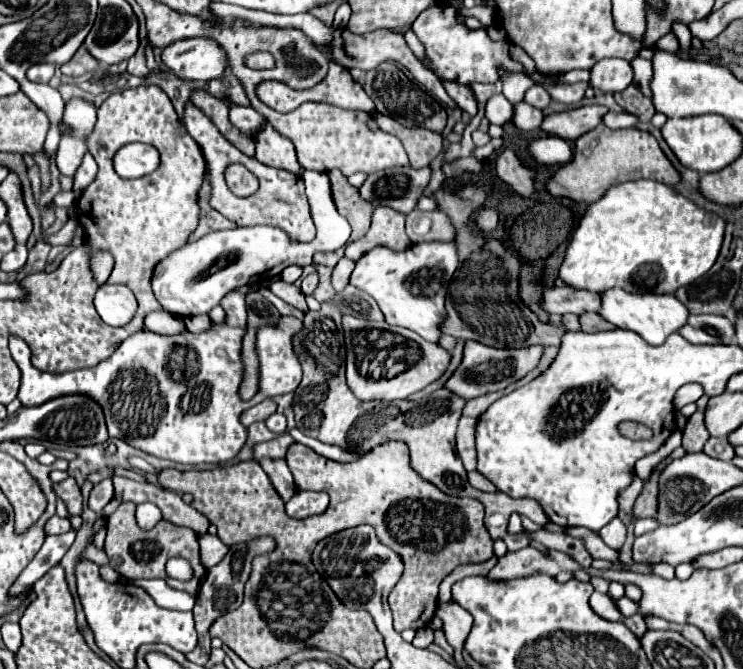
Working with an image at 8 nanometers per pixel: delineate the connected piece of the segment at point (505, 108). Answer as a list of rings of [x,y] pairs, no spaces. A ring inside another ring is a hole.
[[[493,95],[485,105],[485,117],[493,125],[503,125],[511,121],[511,115],[513,115],[513,105],[503,95]]]

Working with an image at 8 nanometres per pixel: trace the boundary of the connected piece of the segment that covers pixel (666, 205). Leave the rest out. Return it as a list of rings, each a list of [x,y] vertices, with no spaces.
[[[639,179],[639,181],[629,181],[629,183],[619,183],[615,187],[611,187],[599,201],[591,203],[587,207],[587,211],[583,213],[583,217],[579,219],[577,227],[573,229],[571,233],[571,239],[567,243],[567,251],[565,251],[565,259],[559,267],[559,279],[565,283],[565,285],[571,285],[571,287],[579,287],[579,289],[587,289],[587,291],[595,291],[595,293],[603,293],[607,289],[613,289],[613,287],[623,287],[625,291],[631,291],[631,293],[675,293],[681,285],[687,285],[691,281],[695,281],[697,277],[705,275],[717,255],[719,255],[719,249],[721,249],[721,241],[723,241],[723,229],[725,229],[725,221],[721,217],[717,217],[715,213],[709,213],[709,211],[703,211],[699,209],[695,203],[691,203],[689,199],[685,199],[683,195],[679,195],[677,191],[673,191],[669,185],[663,185],[659,181],[651,181],[651,179]]]

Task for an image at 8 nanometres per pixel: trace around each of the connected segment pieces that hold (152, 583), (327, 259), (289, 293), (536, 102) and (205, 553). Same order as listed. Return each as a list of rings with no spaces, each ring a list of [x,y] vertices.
[[[137,579],[133,581],[135,585],[143,587],[157,605],[165,607],[165,609],[177,609],[177,611],[191,611],[195,605],[195,597],[185,593],[185,591],[177,591],[171,589],[163,579]]]
[[[343,249],[333,251],[333,253],[319,253],[319,255],[315,255],[313,263],[321,263],[321,265],[331,265],[333,267],[341,257],[343,257]]]
[[[279,279],[279,281],[273,281],[273,283],[269,285],[269,289],[271,289],[279,299],[283,299],[283,301],[289,303],[289,305],[293,305],[295,309],[299,309],[299,311],[303,311],[303,313],[309,311],[307,305],[305,305],[305,295],[301,293],[299,287],[289,285],[289,283],[285,283],[285,281]]]
[[[531,87],[527,93],[525,93],[525,99],[523,99],[525,103],[529,103],[529,105],[533,105],[533,107],[539,107],[539,109],[543,109],[543,107],[547,107],[547,103],[551,101],[551,97],[549,97],[549,93],[543,89],[543,87]]]
[[[208,532],[199,535],[200,557],[205,569],[211,569],[213,565],[217,565],[223,555],[229,551],[229,547],[219,539],[217,535],[211,535]]]

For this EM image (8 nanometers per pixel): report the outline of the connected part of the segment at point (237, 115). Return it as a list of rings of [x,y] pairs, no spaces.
[[[235,105],[229,107],[229,119],[247,137],[259,133],[259,127],[267,123],[267,119],[261,113],[257,113],[253,107],[235,107]]]

